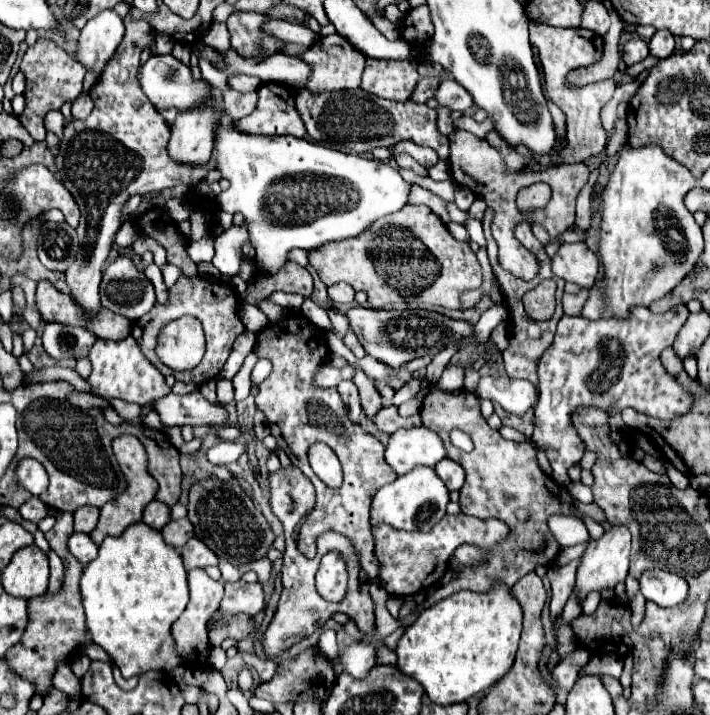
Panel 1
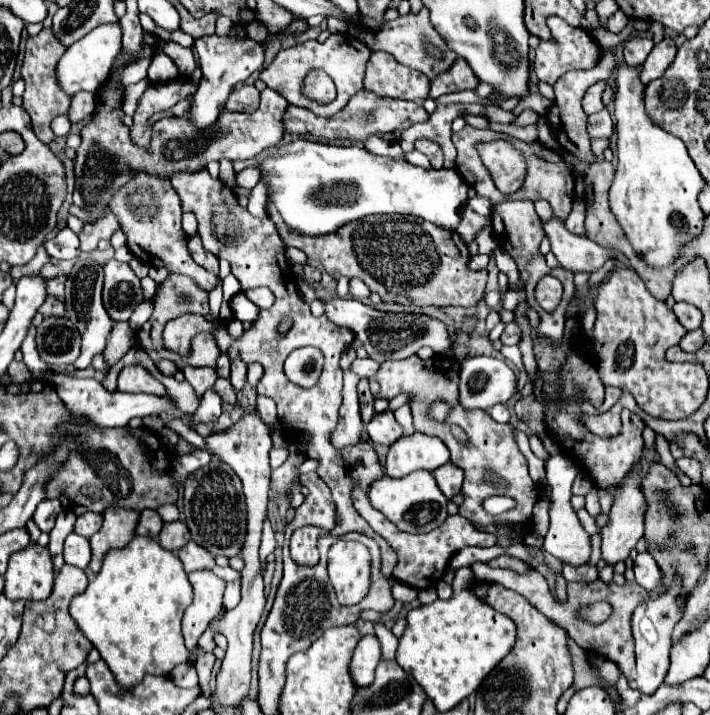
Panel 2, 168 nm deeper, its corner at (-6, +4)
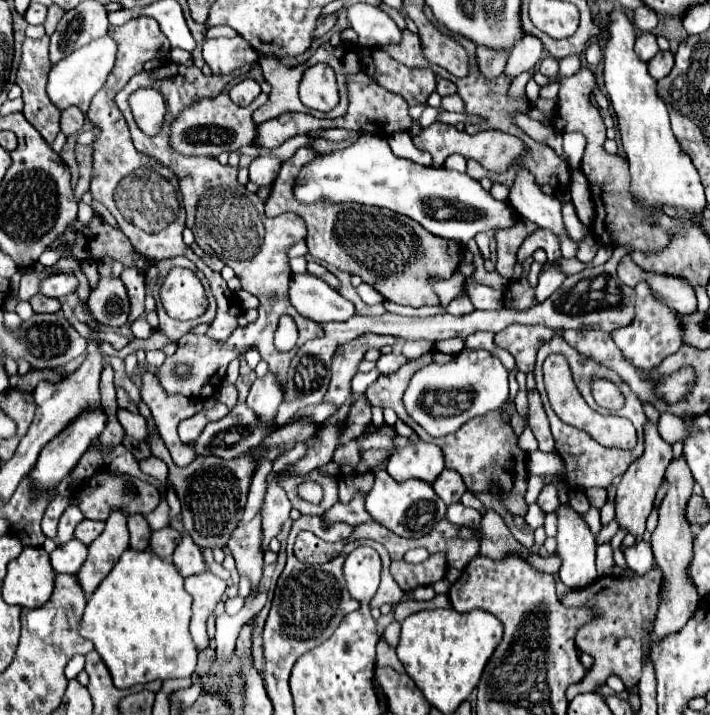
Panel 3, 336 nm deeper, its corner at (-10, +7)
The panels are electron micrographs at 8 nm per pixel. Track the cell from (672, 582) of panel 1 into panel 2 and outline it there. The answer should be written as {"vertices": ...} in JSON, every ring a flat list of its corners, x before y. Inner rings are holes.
{"vertices":[[643,552,643,554,635,554,635,580,639,586,643,586,647,592,651,590,657,590,661,584,663,584,663,574,661,574,661,568,651,562,651,554]]}

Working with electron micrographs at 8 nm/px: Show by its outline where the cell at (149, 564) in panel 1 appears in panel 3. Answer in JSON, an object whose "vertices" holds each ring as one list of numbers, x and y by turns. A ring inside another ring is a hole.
{"vertices":[[127,549,87,601,81,637,93,641,117,689,191,677,197,665,197,649,189,635,191,603,191,595,183,591,183,577,171,561,157,559,151,551]]}

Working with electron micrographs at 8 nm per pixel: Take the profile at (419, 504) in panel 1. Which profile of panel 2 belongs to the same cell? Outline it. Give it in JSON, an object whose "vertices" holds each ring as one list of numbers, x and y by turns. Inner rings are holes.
{"vertices":[[411,472,403,478,381,478,371,484,369,492,371,504,385,514,387,520,391,520,399,530,409,534,427,534,435,530,439,524,447,518,447,496,439,490,435,476,431,472]]}

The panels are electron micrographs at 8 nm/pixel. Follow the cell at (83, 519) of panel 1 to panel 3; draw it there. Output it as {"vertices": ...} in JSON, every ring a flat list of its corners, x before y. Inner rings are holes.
{"vertices":[[85,519,83,523,77,525,77,529,75,529,75,539,79,539,79,541,85,543,85,545,89,545,91,541,95,541,95,539,99,537,99,533,103,531,103,527,105,527,105,523,101,523,101,521]]}

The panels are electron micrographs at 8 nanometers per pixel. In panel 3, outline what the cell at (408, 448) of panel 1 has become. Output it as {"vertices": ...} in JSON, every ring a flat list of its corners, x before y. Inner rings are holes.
{"vertices":[[413,441,403,449,397,449,387,461,387,473,395,481,421,479,425,483,433,483,437,475,443,471,443,453,433,443]]}

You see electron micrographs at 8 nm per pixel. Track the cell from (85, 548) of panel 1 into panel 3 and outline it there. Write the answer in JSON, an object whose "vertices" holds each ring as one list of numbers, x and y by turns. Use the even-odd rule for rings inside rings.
{"vertices":[[71,539,69,543,59,545,53,553,51,553,51,565,55,569,55,573,67,573,67,575,75,575,79,571,79,567,83,565,87,557,87,547,77,541]]}

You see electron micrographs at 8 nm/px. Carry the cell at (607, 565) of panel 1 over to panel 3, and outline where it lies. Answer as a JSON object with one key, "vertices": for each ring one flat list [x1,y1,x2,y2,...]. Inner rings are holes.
{"vertices":[[647,421,647,427,645,427,645,451,639,459,635,459,629,469,623,473,619,485,617,485,617,497,615,497,615,511,617,511,617,523,621,527,627,527,627,531,631,535,635,535,637,539,643,539,643,533,645,533,645,521,653,509,653,501,655,501,655,493,663,481,663,475,665,475,665,469,667,465,671,463,673,459,673,451,671,451,671,445,667,441,661,439,659,431,657,431,657,425,653,421]]}

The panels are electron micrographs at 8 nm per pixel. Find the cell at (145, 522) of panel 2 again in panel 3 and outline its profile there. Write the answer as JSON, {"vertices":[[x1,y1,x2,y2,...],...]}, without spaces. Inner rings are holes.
{"vertices":[[131,515,127,517,127,529,129,529,129,549,145,551,149,547,151,529,143,515]]}

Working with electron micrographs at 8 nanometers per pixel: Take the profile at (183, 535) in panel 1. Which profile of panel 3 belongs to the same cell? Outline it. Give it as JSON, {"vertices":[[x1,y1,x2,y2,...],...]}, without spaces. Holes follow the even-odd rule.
{"vertices":[[163,527,161,531,155,531,149,539,149,549,151,553,155,553,159,559,169,561,177,543,181,541,181,533,171,529,171,527]]}

